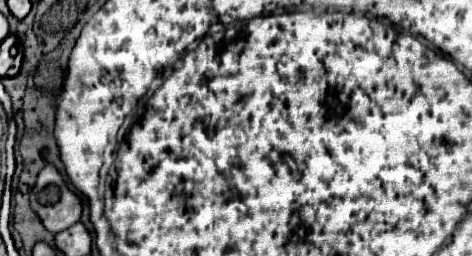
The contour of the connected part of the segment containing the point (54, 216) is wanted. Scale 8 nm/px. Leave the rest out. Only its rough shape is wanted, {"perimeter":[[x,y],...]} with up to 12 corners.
{"perimeter":[[53,165],[43,167],[29,205],[51,233],[81,217],[81,199]]}

